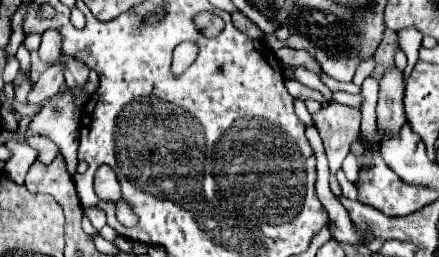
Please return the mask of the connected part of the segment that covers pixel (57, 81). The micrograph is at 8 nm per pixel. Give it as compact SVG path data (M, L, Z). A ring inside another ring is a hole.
M61 63L51 65L41 77L39 81L33 85L31 93L29 93L29 103L45 103L49 97L57 95L61 91L61 87L65 85L65 77L63 77L65 67Z

